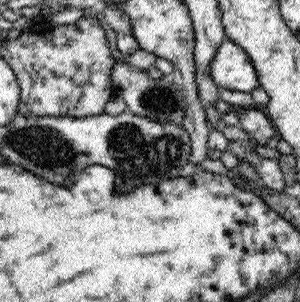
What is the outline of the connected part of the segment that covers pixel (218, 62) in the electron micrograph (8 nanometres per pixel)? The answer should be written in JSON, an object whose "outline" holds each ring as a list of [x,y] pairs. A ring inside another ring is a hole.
{"outline":[[[230,39],[223,40],[216,49],[209,65],[209,76],[219,89],[251,93],[261,88],[247,52]]]}

